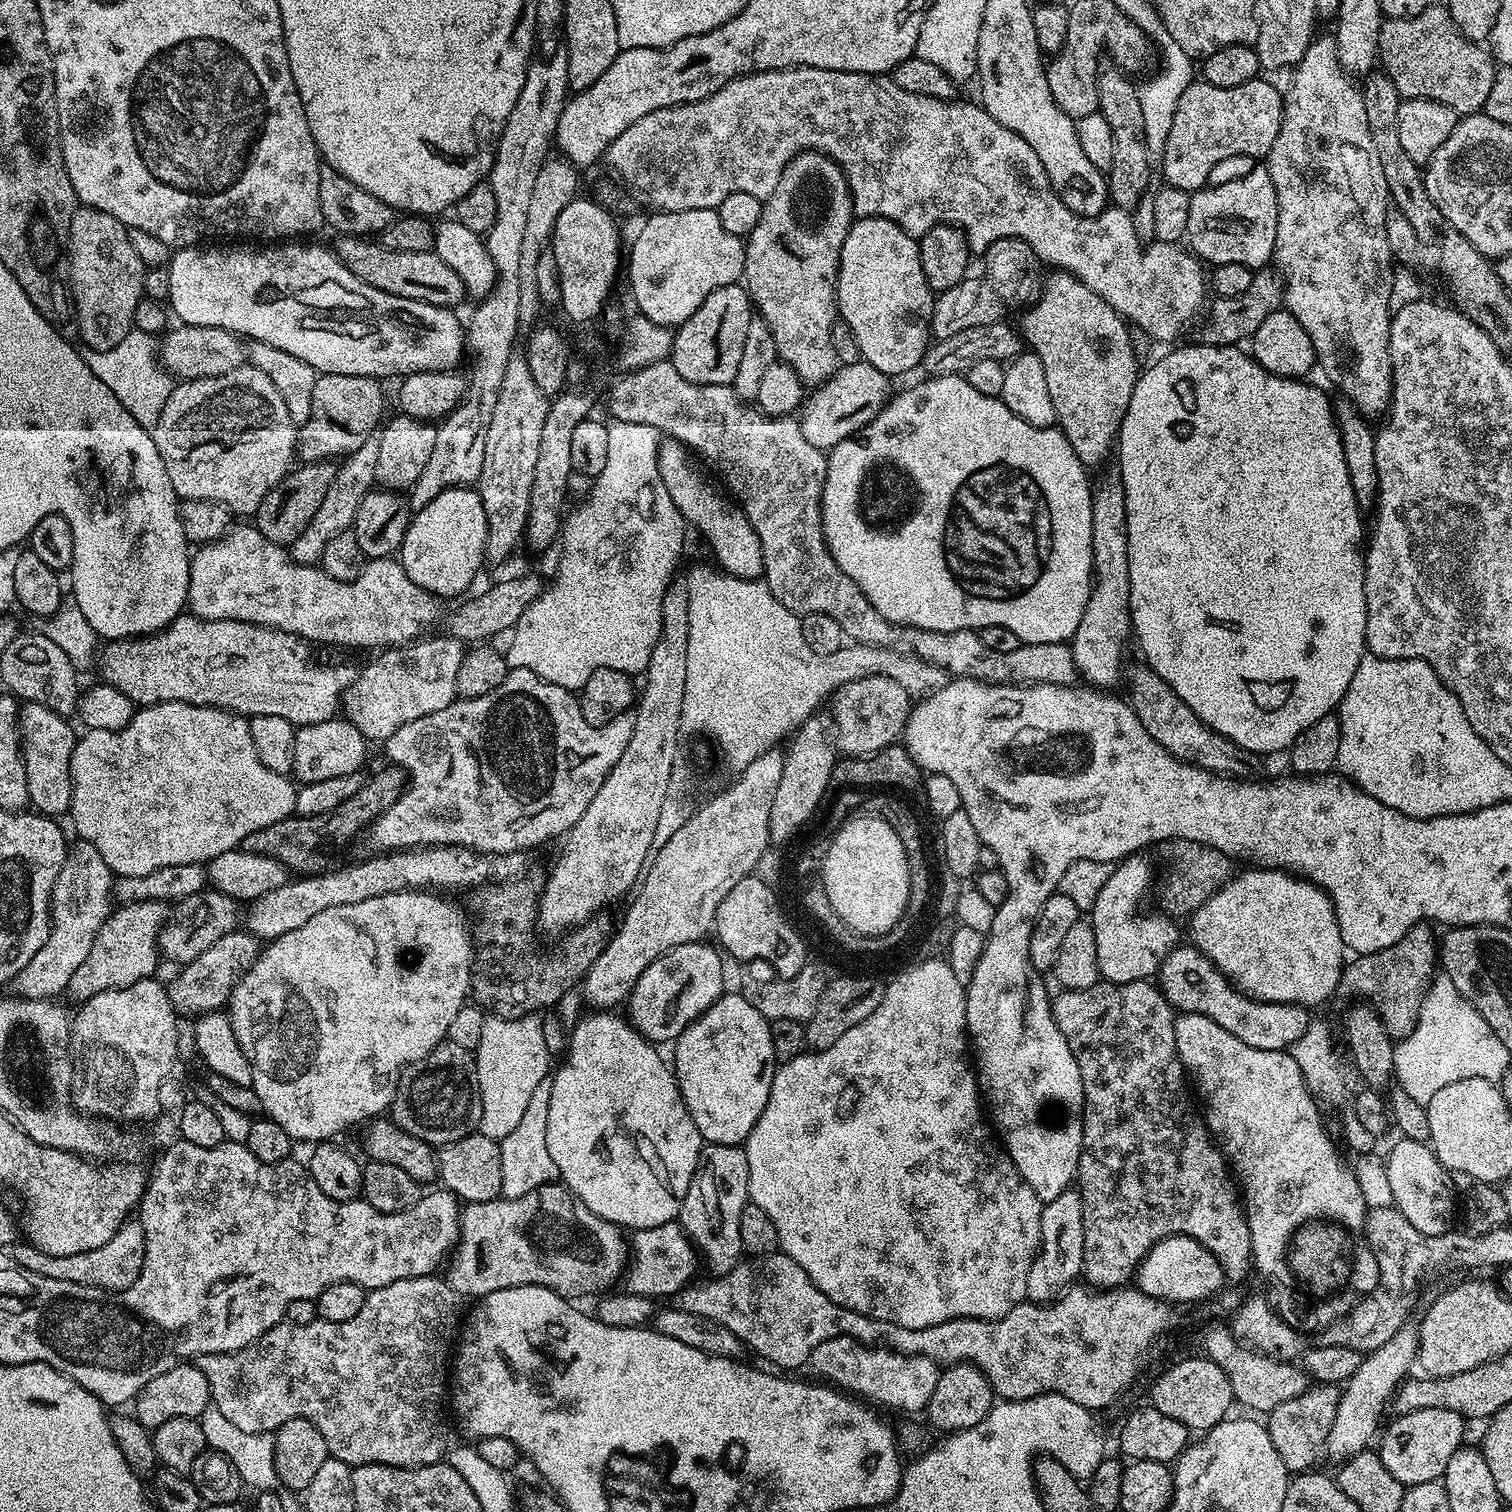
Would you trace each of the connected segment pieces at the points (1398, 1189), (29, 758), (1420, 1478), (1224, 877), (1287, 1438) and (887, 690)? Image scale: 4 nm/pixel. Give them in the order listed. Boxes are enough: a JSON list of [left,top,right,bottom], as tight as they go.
[[1386,1139,1458,1235],[18,703,78,818],[1378,1410,1466,1486],[1158,840,1234,918],[1266,1384,1341,1474],[830,676,910,758]]

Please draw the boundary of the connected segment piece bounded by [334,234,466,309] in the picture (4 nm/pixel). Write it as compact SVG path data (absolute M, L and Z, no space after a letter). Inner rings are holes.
M340 234L335 237L334 251L336 257L354 274L354 278L362 278L374 290L382 290L386 294L394 294L398 298L414 298L418 302L430 302L439 308L455 309L466 293L462 278L438 258L435 250L419 252L418 250L390 250L372 238L361 238L356 234Z

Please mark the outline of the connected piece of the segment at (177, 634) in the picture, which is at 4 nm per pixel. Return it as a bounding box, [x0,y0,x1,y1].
[102,614,358,726]

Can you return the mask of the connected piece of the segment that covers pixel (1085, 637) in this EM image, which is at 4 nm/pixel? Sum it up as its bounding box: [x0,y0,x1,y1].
[1070,474,1132,690]

